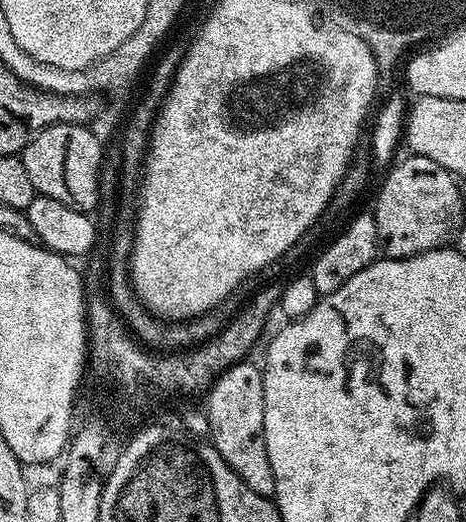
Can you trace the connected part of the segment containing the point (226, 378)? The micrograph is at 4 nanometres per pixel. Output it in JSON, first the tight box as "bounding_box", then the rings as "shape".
{"bounding_box":[206,361,276,497],"shape":[[[252,361],[235,363],[226,373],[222,373],[213,381],[211,387],[206,392],[208,405],[206,412],[209,419],[209,429],[211,431],[210,442],[216,447],[220,456],[254,489],[259,495],[269,497],[275,496],[276,486],[274,485],[274,469],[270,467],[270,457],[266,455],[266,441],[264,440],[264,372],[259,366],[256,367]]]}

